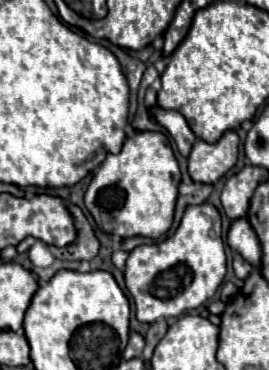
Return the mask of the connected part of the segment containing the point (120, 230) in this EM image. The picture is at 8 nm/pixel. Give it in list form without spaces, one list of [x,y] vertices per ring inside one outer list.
[[[136,132],[132,138],[126,138],[122,150],[118,154],[108,154],[98,172],[94,174],[86,194],[84,204],[94,218],[96,226],[112,236],[120,238],[132,238],[132,236],[146,236],[146,238],[158,238],[168,232],[174,220],[174,206],[178,198],[178,186],[180,186],[180,168],[174,158],[174,152],[170,148],[168,138],[162,132]]]

